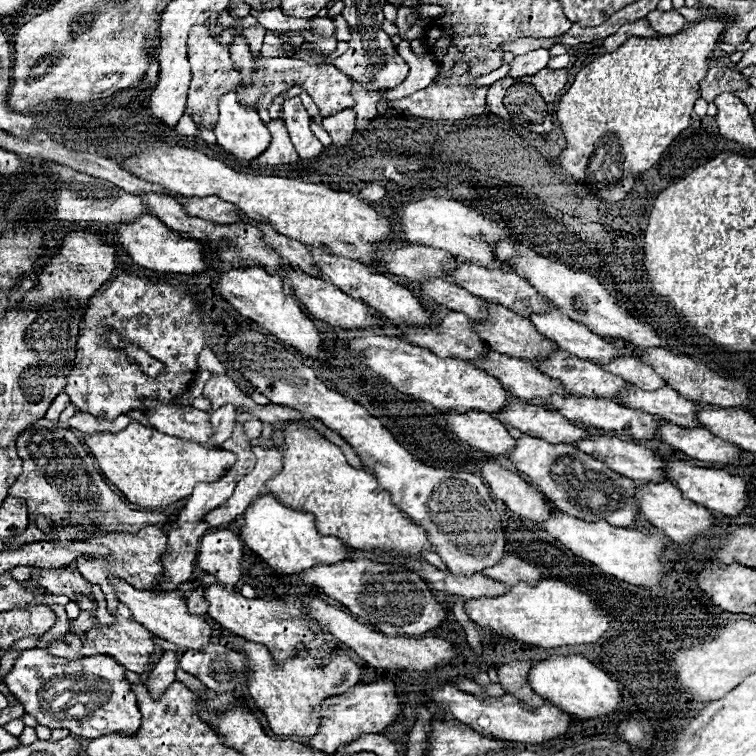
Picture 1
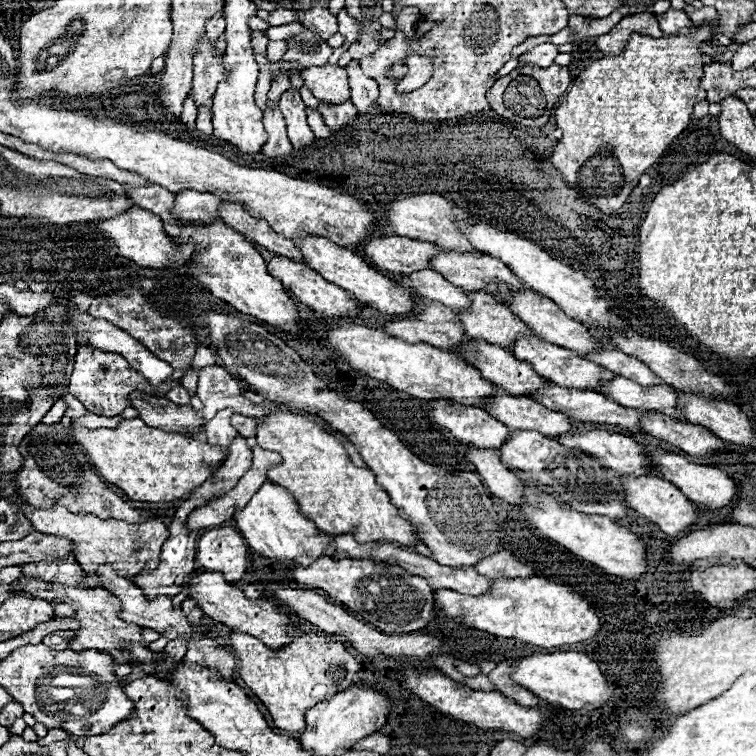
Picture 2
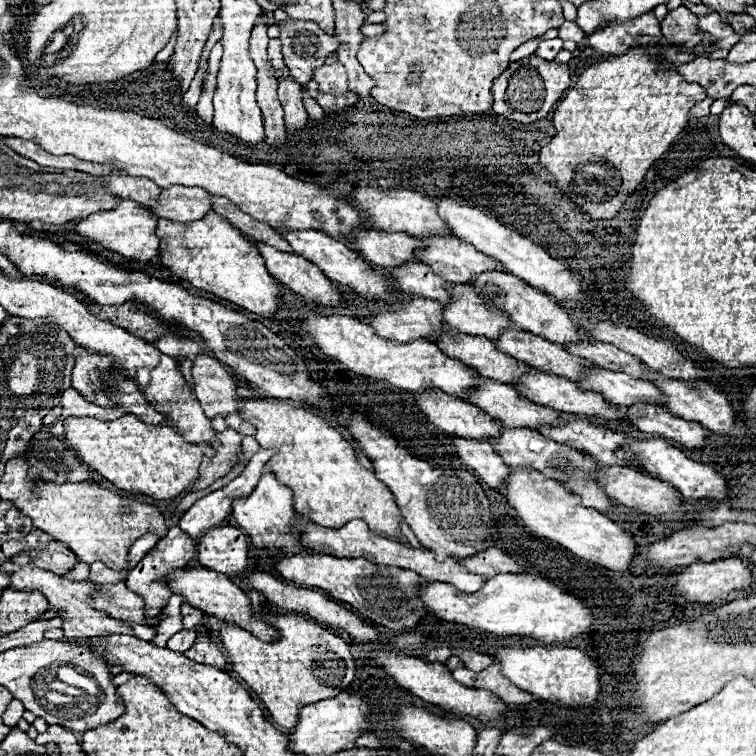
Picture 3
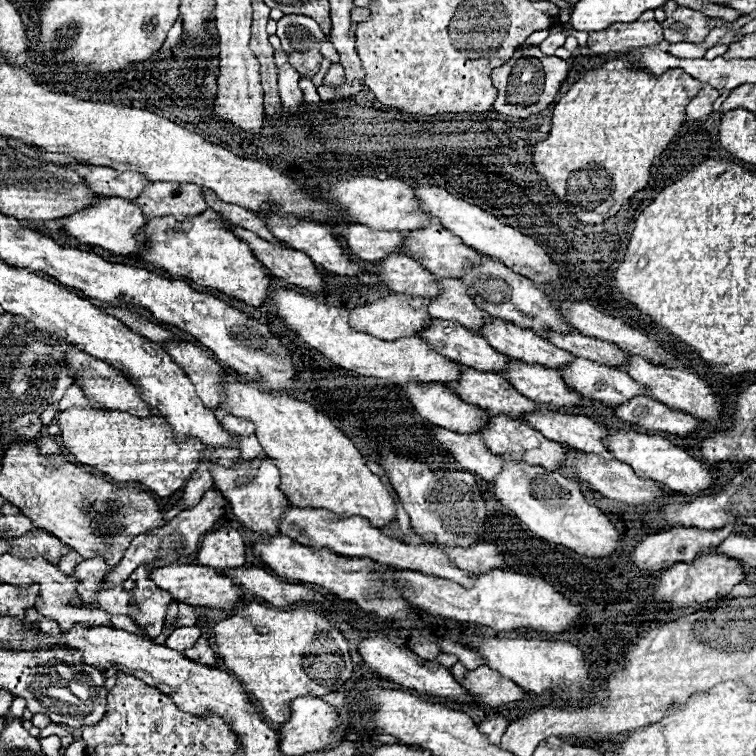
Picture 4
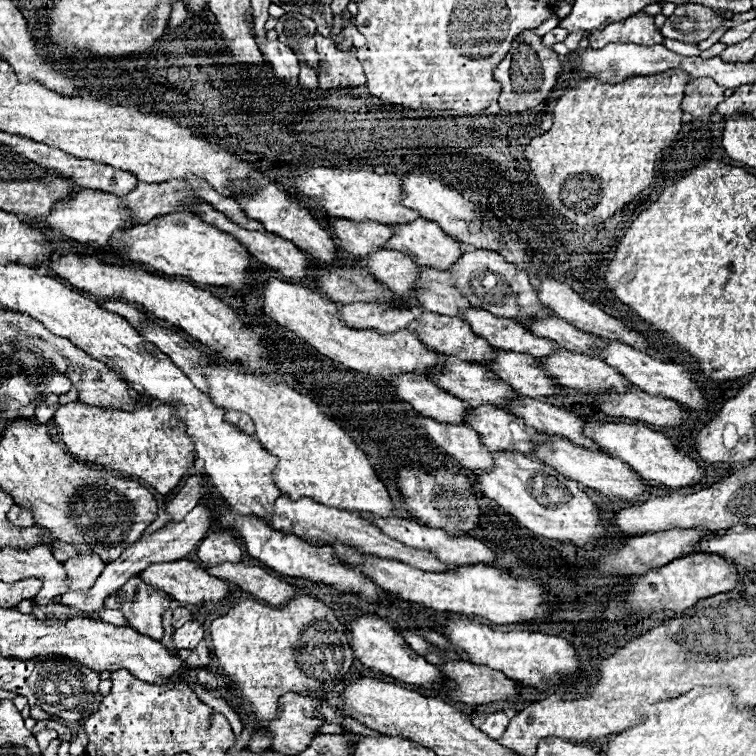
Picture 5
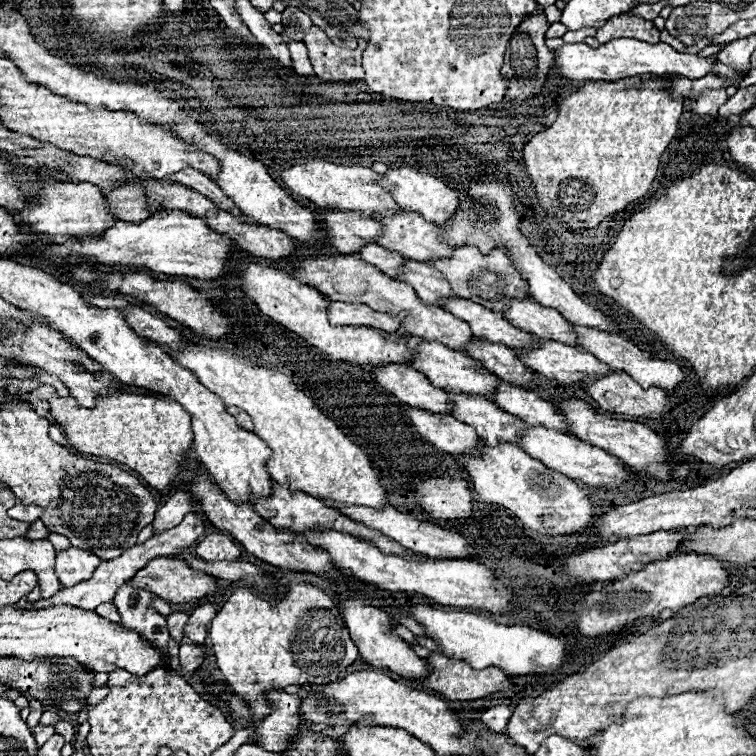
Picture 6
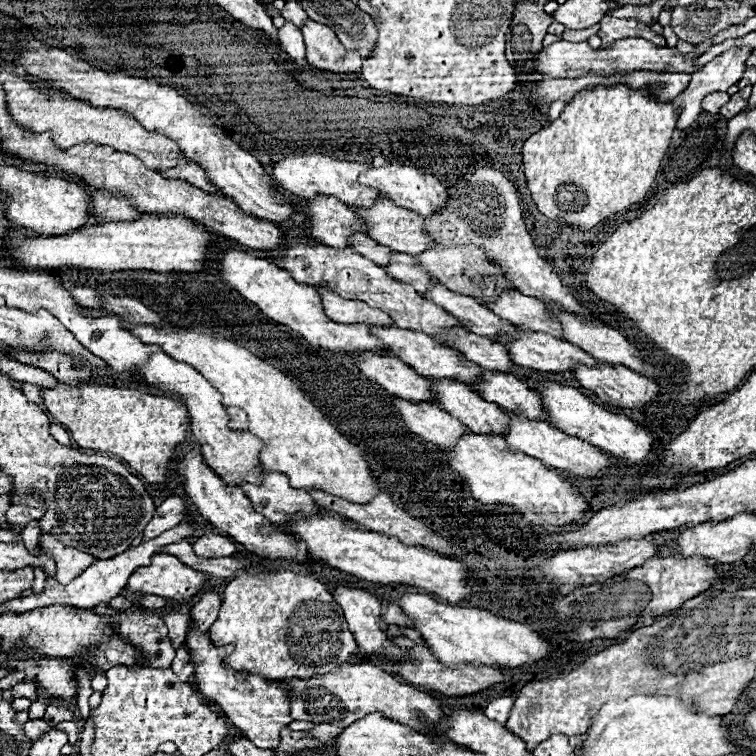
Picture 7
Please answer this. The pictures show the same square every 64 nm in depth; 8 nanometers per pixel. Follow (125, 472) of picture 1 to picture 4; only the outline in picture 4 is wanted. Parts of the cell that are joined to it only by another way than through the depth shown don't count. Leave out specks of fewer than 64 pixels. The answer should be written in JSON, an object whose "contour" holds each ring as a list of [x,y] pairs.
{"contour":[[[70,408],[58,414],[62,442],[80,464],[88,464],[108,474],[116,484],[140,482],[158,496],[172,496],[192,478],[200,448],[196,440],[178,440],[162,414],[136,418],[120,410]]]}

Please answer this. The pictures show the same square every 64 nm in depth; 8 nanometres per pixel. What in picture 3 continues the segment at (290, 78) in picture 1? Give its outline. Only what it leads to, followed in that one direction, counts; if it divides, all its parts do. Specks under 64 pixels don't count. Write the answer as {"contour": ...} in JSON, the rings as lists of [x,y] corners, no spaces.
{"contour":[[[334,62],[330,66],[322,66],[320,70],[316,70],[314,80],[318,82],[318,90],[320,92],[344,94],[348,90],[346,70],[344,70],[344,66],[340,62]]]}

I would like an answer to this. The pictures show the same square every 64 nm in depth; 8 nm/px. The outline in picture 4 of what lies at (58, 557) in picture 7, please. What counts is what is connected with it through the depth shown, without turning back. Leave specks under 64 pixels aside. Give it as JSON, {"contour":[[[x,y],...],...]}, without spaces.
{"contour":[[[100,556],[88,558],[74,568],[72,576],[78,582],[78,594],[82,596],[82,600],[88,600],[88,602],[94,600],[94,590],[98,588],[100,580],[104,580],[104,576],[108,574],[108,568],[110,566]]]}

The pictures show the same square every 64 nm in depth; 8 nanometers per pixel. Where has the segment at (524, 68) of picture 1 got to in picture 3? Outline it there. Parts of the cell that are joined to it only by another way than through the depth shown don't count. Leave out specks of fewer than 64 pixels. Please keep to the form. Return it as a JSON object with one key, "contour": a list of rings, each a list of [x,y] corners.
{"contour":[[[550,38],[550,40],[542,40],[536,54],[544,56],[544,60],[554,60],[554,56],[562,50],[562,40],[560,38]]]}

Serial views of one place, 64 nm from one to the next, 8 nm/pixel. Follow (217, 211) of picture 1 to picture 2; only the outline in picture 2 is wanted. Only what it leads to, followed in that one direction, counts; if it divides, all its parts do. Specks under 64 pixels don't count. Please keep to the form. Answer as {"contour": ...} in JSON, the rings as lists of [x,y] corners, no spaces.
{"contour":[[[198,190],[174,192],[172,216],[180,218],[180,220],[190,220],[190,222],[214,220],[218,216],[218,212],[216,212],[218,202],[220,202],[220,198],[212,196],[210,192],[198,192]]]}

